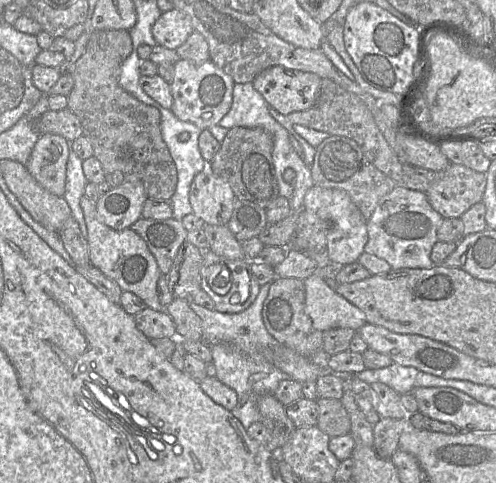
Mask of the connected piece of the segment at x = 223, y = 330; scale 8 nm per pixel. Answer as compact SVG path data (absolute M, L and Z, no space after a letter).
M271 283L260 286L259 293L252 304L242 312L222 313L209 310L193 301L189 305L202 322L203 341L210 346L216 367L216 378L236 391L237 406L231 413L247 429L254 422L260 421L257 399L264 394L274 394L279 383L289 378L268 358L270 347L277 344L267 331L262 319L262 307L267 298Z

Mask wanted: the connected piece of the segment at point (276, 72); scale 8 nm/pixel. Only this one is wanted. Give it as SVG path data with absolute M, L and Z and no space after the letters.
M276 65L258 74L253 86L271 107L287 116L307 110L316 103L321 80L315 73Z

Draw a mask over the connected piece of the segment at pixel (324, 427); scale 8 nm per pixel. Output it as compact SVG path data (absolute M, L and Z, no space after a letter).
M318 398L318 428L331 437L350 434L351 421L341 400Z

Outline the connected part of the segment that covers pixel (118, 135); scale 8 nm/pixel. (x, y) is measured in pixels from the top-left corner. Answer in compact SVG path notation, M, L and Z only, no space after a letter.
M93 30L82 56L72 73L74 86L67 96L67 108L79 119L84 135L92 145L93 156L100 162L105 181L115 188L127 182L141 181L149 198L169 201L177 185L177 168L161 134L161 113L124 90L119 84L121 66L132 52L128 30Z

